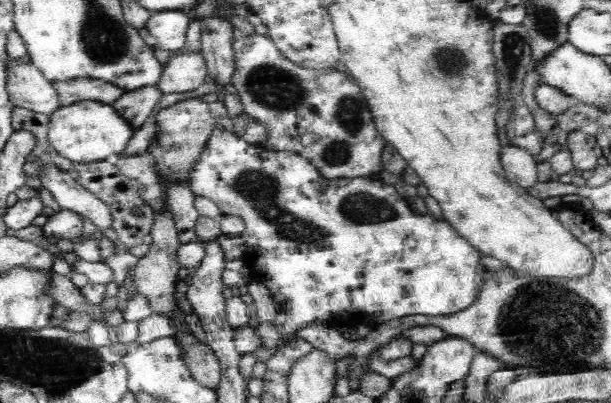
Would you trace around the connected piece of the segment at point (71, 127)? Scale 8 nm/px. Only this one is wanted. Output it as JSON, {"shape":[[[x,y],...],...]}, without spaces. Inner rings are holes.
{"shape":[[[84,100],[59,108],[51,115],[48,144],[72,163],[91,164],[121,156],[133,137],[134,129],[116,112],[113,105]]]}

